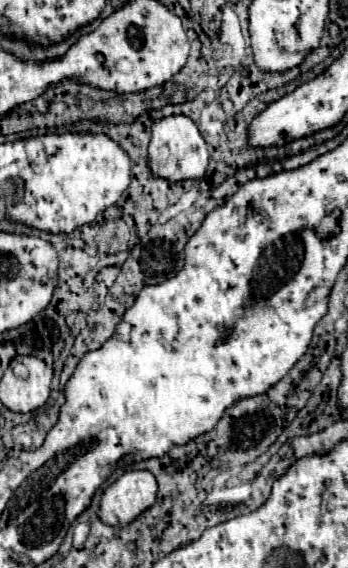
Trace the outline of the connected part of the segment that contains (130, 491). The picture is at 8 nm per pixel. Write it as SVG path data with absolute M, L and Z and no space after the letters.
M125 472L101 498L99 518L109 526L125 528L157 502L157 480L151 472Z

